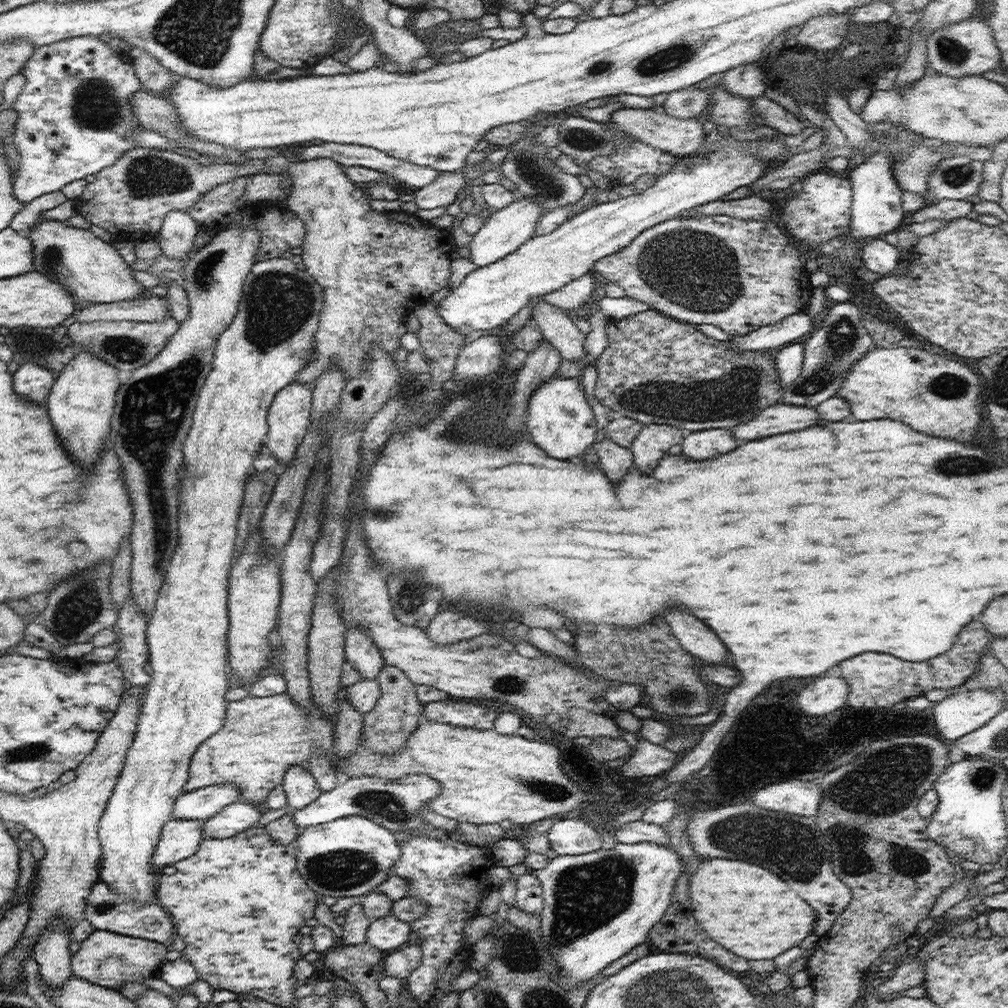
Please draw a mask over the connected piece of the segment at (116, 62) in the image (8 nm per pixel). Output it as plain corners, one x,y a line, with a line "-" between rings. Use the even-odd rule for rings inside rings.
80,36
36,47
22,74
26,85
13,104
17,122
6,142
18,148
19,171
13,180
13,193
23,204
48,192
64,191
69,182
98,174
128,150
138,147
138,143
131,140
131,134
140,127
131,102
134,93
144,88
130,60
114,51
110,44
98,37

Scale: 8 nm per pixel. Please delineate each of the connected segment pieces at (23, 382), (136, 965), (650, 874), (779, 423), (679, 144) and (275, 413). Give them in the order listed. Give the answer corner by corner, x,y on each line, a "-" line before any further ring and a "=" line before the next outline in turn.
27,362
14,372
14,390
34,402
46,402
56,374
44,365
=
98,929
81,943
80,949
71,958
72,974
118,992
128,982
143,983
146,979
160,978
160,965
166,960
170,948
169,944
=
655,842
638,844
618,843
610,850
600,849
588,854
558,855
546,868
535,870
543,886
544,908
540,914
543,939
551,955
560,965
556,982
564,988
578,988
586,984
642,941
648,940
650,929
664,916
674,893
676,880
686,868
685,862
669,844
=
782,402
774,406
769,405
766,410
762,410
762,416
752,420
750,424
736,426
734,436
736,440
758,440
758,438
772,436
772,434
804,430
814,424
818,424
816,408
=
623,107
611,113
611,122
615,122
617,128
621,128
627,134
631,134
631,136
645,142
649,147
672,153
676,158
684,158
698,153
698,148
704,144
706,136
703,123
700,123
696,117
676,118
654,108
635,109
=
292,382
287,384
274,397
267,414
268,442
266,446
282,460
282,464
290,464
296,454
298,444
302,442
308,427
312,425
311,412
313,411
313,388
309,384

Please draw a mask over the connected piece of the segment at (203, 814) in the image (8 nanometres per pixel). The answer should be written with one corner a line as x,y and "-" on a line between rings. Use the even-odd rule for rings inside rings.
217,784
182,793
174,805
172,818
205,821
233,802
241,800
241,790
235,784

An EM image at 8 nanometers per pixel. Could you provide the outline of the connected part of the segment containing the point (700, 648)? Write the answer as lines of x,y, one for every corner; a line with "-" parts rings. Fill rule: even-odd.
670,610
664,620
670,624
674,637
690,654
706,663
724,665
728,650
718,636
714,636
714,632
702,624
702,620
690,616
686,610

